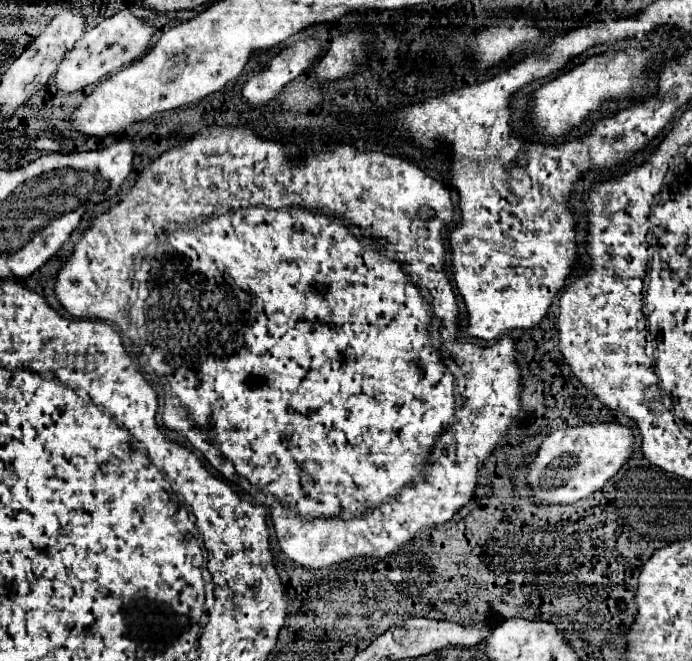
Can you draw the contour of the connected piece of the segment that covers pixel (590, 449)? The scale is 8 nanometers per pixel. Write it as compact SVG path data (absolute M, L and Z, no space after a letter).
M596 422L556 430L542 442L534 462L530 464L526 480L532 488L532 498L544 500L548 504L582 500L600 490L606 480L616 476L616 472L632 456L632 448L634 432L630 426L624 426L620 422Z

